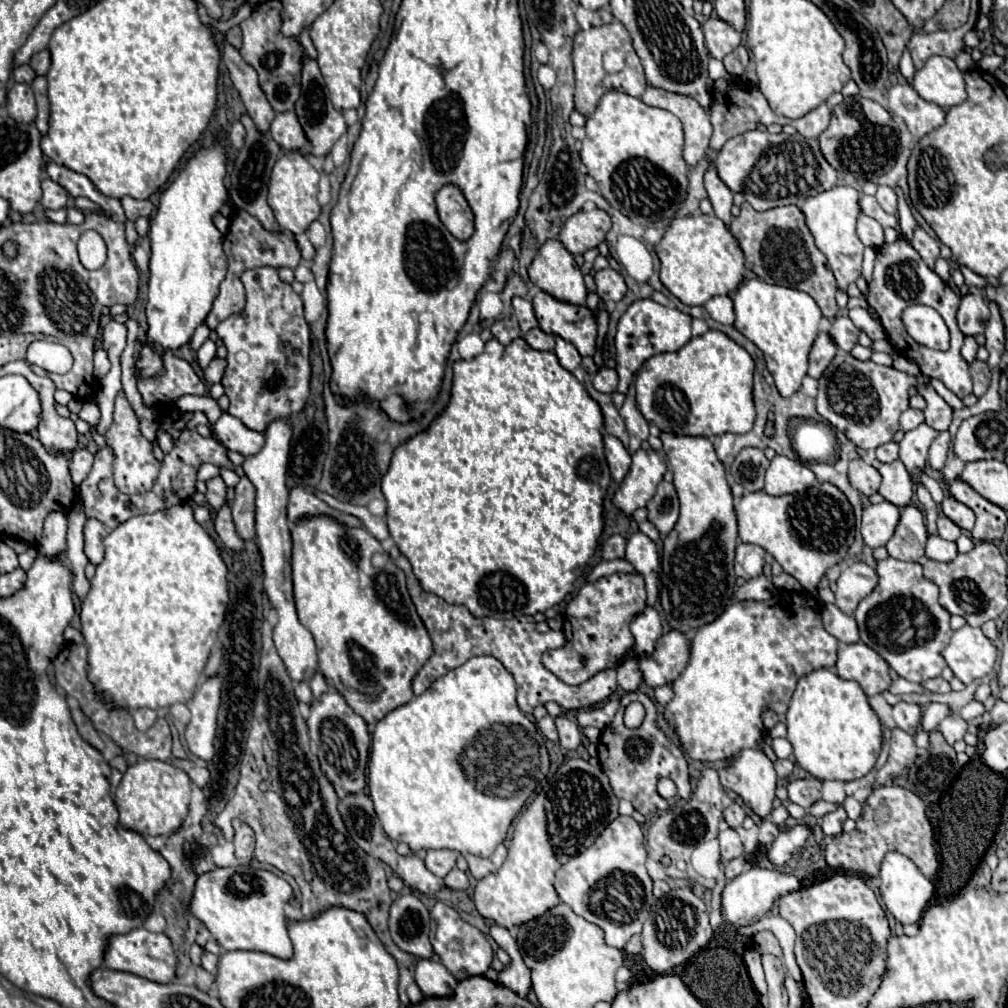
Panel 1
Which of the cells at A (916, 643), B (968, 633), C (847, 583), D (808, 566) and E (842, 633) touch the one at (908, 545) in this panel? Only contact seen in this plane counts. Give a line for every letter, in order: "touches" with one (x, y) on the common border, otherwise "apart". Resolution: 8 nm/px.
A: touches (902, 559)
B: apart
C: apart
D: apart
E: apart

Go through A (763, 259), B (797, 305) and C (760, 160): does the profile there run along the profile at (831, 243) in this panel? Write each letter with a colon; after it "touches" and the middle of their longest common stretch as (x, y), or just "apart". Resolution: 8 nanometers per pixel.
A: touches (818, 247)
B: apart
C: touches (818, 193)

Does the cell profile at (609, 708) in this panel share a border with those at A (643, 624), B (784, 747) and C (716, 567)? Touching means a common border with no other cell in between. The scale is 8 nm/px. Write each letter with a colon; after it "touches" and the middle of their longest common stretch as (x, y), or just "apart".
A: apart
B: apart
C: apart

